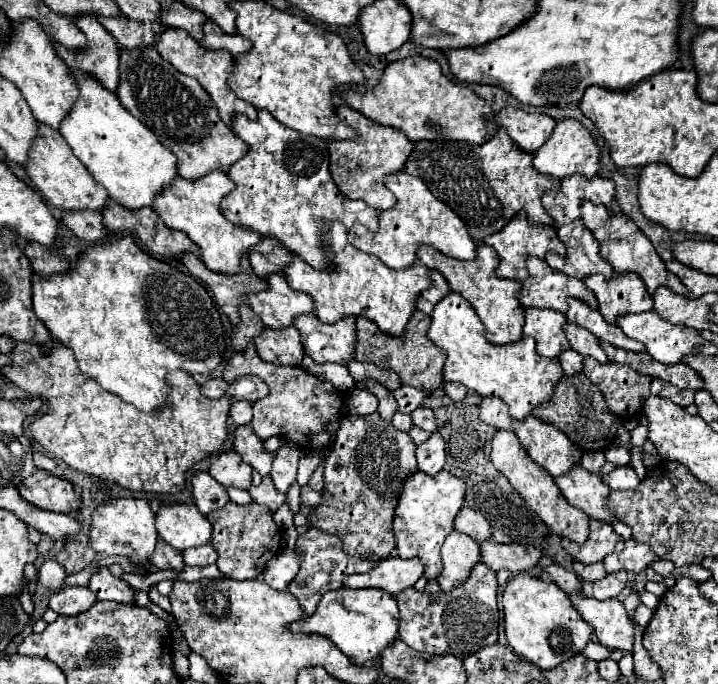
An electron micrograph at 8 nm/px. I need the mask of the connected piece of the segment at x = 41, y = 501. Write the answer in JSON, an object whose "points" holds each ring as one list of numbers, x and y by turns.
{"points":[[36,470,34,476,26,478,18,486,18,490,30,504,42,510,52,510,62,514,70,514,78,510,82,502,80,494,76,494,70,482,42,470]]}

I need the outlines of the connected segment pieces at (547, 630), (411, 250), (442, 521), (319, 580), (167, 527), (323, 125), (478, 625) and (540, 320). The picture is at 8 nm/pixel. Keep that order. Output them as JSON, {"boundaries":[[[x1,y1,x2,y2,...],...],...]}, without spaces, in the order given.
{"boundaries":[[[530,574,514,576,502,594,504,630,512,650,538,668,554,668,580,654,592,636,592,628,582,620,568,594,554,582,544,582]],[[400,172,386,178,386,188,396,196,396,206,380,212,378,232,368,232,366,228,352,228,348,232,348,242,352,246,378,256,386,266,394,270,410,268,418,256,420,246,432,246,456,260,476,258,476,242,468,234,468,226,452,208,448,208,442,200,434,198,422,180]],[[442,470,438,476,424,476,424,472,416,472,406,480,406,488,402,488,402,498,398,500,398,512,394,514,394,534,396,534,396,550,400,558,420,558,426,564,426,578,436,580,442,572,440,548,446,536,454,530,454,520,464,504,466,486,460,478]],[[308,528,306,534,300,534,296,540,296,546,302,556,300,560,300,570,296,574,296,578,290,582,288,592,294,594,294,598,302,604,306,616,312,616,322,594,328,590,336,590,344,586,344,576,350,576,354,572,360,572,358,566,376,566,378,558,358,558,358,556,350,556,342,550,342,538,330,532,322,532,320,528]],[[194,504,162,506,156,514,158,536,178,552,210,544,212,528]],[[230,2,230,8,234,8,236,12,238,34,252,40,252,50,234,60,236,70,234,70,234,76,230,78,230,88,234,90,234,94,250,102,258,110,268,110,278,122,282,122,284,126,300,134,312,134,324,140,356,138,358,136,356,130,338,118,336,106,332,102,332,96,338,88,352,86,352,84,364,84,364,74,350,58,344,40,334,32,322,30,306,22,300,16,280,12,278,8,268,6,264,2]],[[478,564,474,568,474,574,470,574,470,580,462,586,456,588,454,592,440,592,440,594,430,594,430,592,416,592,414,588,408,588,406,592,396,594,394,598,398,600,400,608,400,632,398,638,404,640,412,650,422,652,422,654,454,654,458,658,472,656,474,652,482,650,484,646,496,644,498,642,498,602,496,602,496,572,486,568,486,564]],[[526,308,524,334,536,340,540,356,558,358,564,350,570,350,570,344,564,334,564,324,566,316,562,312]]]}

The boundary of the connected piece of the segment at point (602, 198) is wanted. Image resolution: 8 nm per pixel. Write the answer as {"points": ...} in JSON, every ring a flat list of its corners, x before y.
{"points":[[570,176,562,180,562,188,558,192,546,192,542,196,548,214,558,226,580,220,580,210,584,202,604,204,610,214,614,214,616,204,616,188,612,180,596,176,594,180,582,180,582,176]]}

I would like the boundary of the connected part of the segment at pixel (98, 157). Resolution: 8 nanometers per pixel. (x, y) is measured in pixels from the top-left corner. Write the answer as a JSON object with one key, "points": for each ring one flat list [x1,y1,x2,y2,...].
{"points":[[72,74,80,86,80,98,64,118,60,134,116,204,128,210,140,210,144,206,154,208,156,196,178,178,176,156,158,142,150,128,120,104,116,94,106,92,92,76]]}

